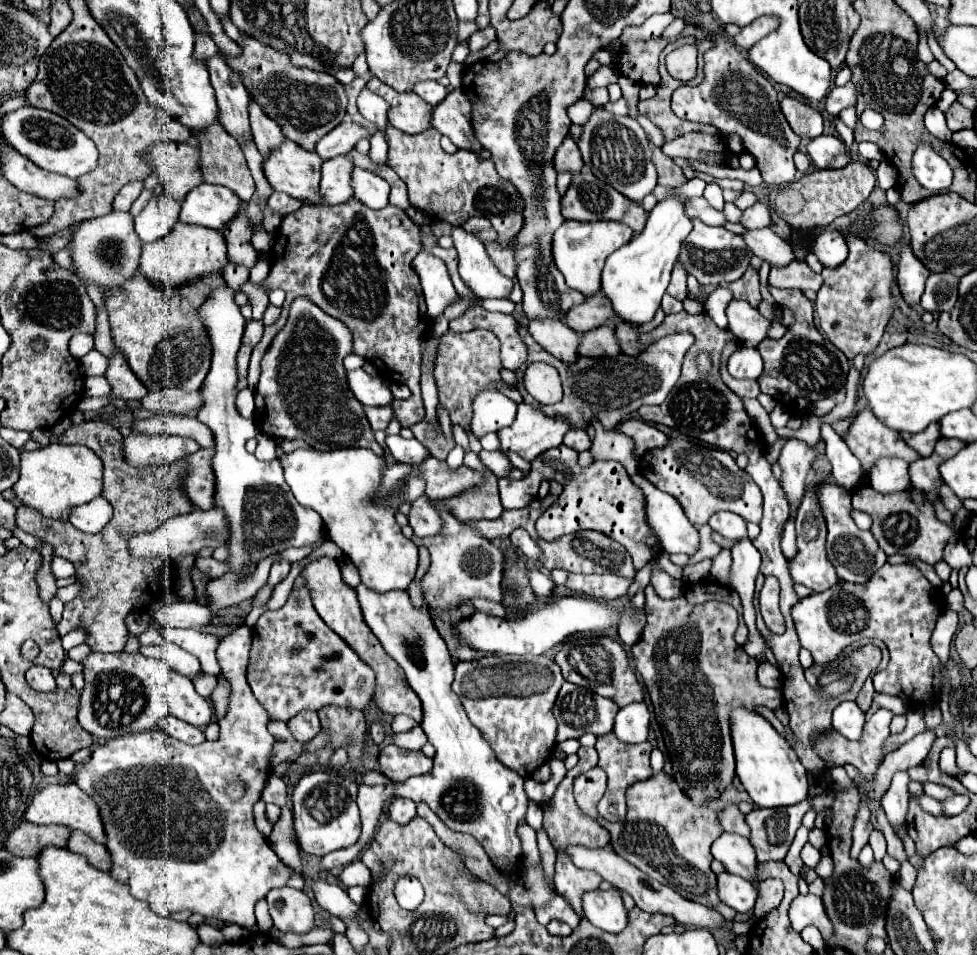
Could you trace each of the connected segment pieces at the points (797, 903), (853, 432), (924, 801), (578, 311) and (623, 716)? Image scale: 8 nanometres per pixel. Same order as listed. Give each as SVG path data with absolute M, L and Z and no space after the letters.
M799 894L789 908L789 920L791 920L791 928L795 932L801 932L805 926L813 924L819 928L819 932L823 934L823 938L829 938L833 932L833 924L827 920L823 902L819 896L813 894Z
M861 410L847 434L843 436L849 450L859 458L863 474L869 474L879 458L905 458L907 462L921 458L913 448L907 448L899 434L875 420L871 410Z
M921 794L921 796L911 796L911 798L915 798L929 814L943 814L943 808L941 808L941 802L937 802L935 798L929 798L929 796L925 796L925 794Z
M597 292L593 296L587 296L583 304L569 308L569 312L563 316L563 322L581 334L591 328L603 326L607 318L615 318L615 312L611 312L611 304L607 304L607 298Z
M629 704L627 708L621 708L615 716L615 736L625 744L645 742L649 732L649 710L641 704Z

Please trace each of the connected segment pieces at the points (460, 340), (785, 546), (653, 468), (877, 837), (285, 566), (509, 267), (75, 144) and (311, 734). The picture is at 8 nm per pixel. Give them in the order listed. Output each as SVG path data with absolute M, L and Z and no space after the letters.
M487 330L475 332L447 332L439 344L439 356L435 362L435 382L439 390L439 404L449 410L451 422L469 426L471 420L471 400L475 392L493 390L493 384L501 378L501 360L499 360L499 340Z
M789 518L785 523L785 528L783 528L781 536L781 549L785 557L789 558L789 560L797 553L796 538L794 520Z
M669 438L669 444L663 446L663 448L655 448L655 450L649 450L643 458L641 458L641 474L653 484L657 486L659 490L663 492L669 492L671 496L677 498L677 502L683 506L687 518L691 524L695 526L701 526L709 520L709 516L713 512L719 512L719 510L729 510L729 512L735 512L739 516L743 516L747 522L759 522L761 520L761 490L759 486L747 476L745 470L741 470L735 460L731 458L729 452L723 452L723 450L715 450L715 448L707 448L707 446L701 446L701 444L693 444L689 440L681 440L681 438Z
M873 830L871 832L869 844L871 844L873 852L875 852L875 860L881 860L885 856L885 838L883 838L883 834L879 830Z
M275 562L275 564L271 566L271 574L269 574L269 578L267 578L267 586L275 588L281 580L287 578L289 570L291 570L291 564L289 564L289 562Z
M511 240L509 248L499 248L499 244L495 242L485 242L487 254L491 256L491 260L495 260L495 266L509 278L515 278L515 258L513 258L513 246L515 240Z
M23 106L15 112L5 114L1 132L11 142L11 146L35 162L39 168L69 178L79 178L97 166L97 148L91 138L87 138L79 128L75 128L65 118L51 114L49 110L37 110L33 106Z
M301 712L299 716L289 720L289 730L299 742L309 742L319 734L319 718L317 712Z

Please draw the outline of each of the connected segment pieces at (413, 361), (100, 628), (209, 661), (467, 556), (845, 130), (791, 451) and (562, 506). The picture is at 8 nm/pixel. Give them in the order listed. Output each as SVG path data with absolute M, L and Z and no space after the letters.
M349 198L343 204L337 206L321 206L321 204L305 204L299 210L291 212L285 216L281 226L275 232L275 242L277 246L283 246L279 256L271 256L271 270L267 278L261 284L253 284L247 280L241 286L241 292L247 294L251 306L253 306L253 320L261 320L265 308L269 306L267 292L273 288L285 290L287 298L283 304L283 314L281 318L271 326L265 328L265 334L261 342L255 346L251 354L251 364L249 364L249 388L253 390L257 380L259 380L259 360L269 348L271 340L277 336L277 332L283 330L291 302L299 296L309 298L313 304L317 304L323 312L329 316L341 320L353 334L353 354L373 362L379 368L381 378L389 382L399 382L409 386L411 398L406 400L394 399L393 410L397 420L401 422L403 428L423 420L423 400L421 400L421 350L423 350L423 338L427 332L427 312L423 306L423 294L419 288L419 276L415 274L411 262L419 254L419 226L401 210L395 206L385 206L381 210L371 210L371 208L359 208L357 198Z
M103 420L73 424L59 436L59 444L83 444L103 460L103 498L109 500L109 504L113 506L113 520L109 520L109 524L97 534L83 534L69 521L43 520L43 516L31 514L29 508L17 506L17 526L23 532L51 544L57 556L73 562L77 578L83 580L83 584L87 586L87 590L83 590L75 600L65 604L63 618L57 624L59 636L65 636L73 628L83 628L85 618L87 624L91 624L97 640L101 644L107 644L89 648L93 652L119 652L125 648L127 642L125 618L127 614L137 610L133 608L133 588L145 588L145 560L135 560L127 548L127 542L137 532L153 532L169 518L189 514L193 510L193 504L187 504L187 500L179 496L179 488L173 488L173 484L179 484L179 476L183 474L183 460L169 466L145 466L141 474L141 470L131 466L123 456L121 432Z
M165 628L163 636L165 636L165 640L175 642L181 648L185 648L187 652L195 654L201 660L203 672L213 674L213 676L217 676L221 672L219 662L215 658L215 650L219 646L217 636L203 634L197 630L183 630L183 628Z
M443 504L437 506L441 518L443 518L443 528L437 536L431 538L417 538L413 536L414 543L423 542L431 554L431 566L427 574L423 576L423 594L425 602L431 604L431 608L451 608L459 604L459 600L467 598L487 598L487 600L503 600L503 570L505 570L505 558L503 552L479 530L473 526L457 520L449 508Z
M838 116L835 117L835 125L836 125L836 128L837 128L837 132L839 132L839 136L844 141L849 161L851 161L850 147L855 141L853 130L851 130L847 126L845 126L845 124L843 124L843 122L840 120L840 118Z
M787 438L781 448L781 454L779 454L779 466L783 470L781 486L787 494L791 516L795 516L797 506L805 494L805 476L811 468L815 454L814 450L797 438Z
M563 444L539 454L539 458L535 458L531 464L529 476L521 482L499 482L503 508L513 510L529 506L537 496L539 484L553 478L563 482L564 490L557 502L549 506L537 520L537 534L543 540L555 540L561 534L571 534L577 530L599 530L627 548L637 570L641 570L657 552L661 552L659 544L655 544L655 536L651 536L651 532L647 532L647 524L643 524L643 494L639 488L635 488L635 484L631 484L627 470L613 460L593 462L591 466L579 468L577 452Z

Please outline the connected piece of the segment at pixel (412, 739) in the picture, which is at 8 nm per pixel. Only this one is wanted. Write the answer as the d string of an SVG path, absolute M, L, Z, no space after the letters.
M415 726L415 730L411 730L411 732L395 734L395 736L393 736L393 744L401 746L401 748L407 748L407 746L409 746L409 748L419 750L425 742L427 742L427 736L425 736L425 732L421 730L421 726Z

